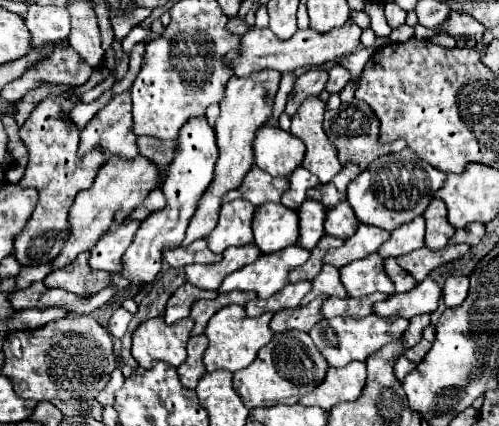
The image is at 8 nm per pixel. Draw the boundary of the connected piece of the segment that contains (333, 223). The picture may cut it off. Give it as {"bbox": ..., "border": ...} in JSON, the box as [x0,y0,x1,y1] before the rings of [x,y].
{"bbox":[325,202,359,240],"border":[[[339,202],[337,206],[327,210],[325,234],[347,240],[357,230],[357,226],[359,226],[359,222],[355,220],[355,214],[353,214],[349,202]]]}

